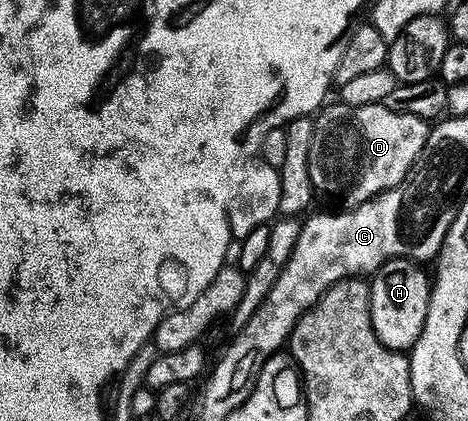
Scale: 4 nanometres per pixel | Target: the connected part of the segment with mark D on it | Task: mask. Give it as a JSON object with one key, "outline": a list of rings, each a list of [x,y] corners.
{"outline":[[[340,103],[326,104],[316,114],[309,148],[316,200],[330,210],[344,211],[396,190],[423,151],[430,128],[430,122],[415,115],[399,115],[399,111],[391,111],[383,103],[358,109]]]}

